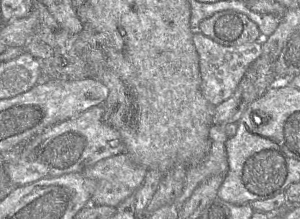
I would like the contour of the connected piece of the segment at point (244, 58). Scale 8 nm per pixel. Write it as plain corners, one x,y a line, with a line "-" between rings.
198,31
193,33
193,44
199,56
201,92
207,101
214,106
223,103
234,94
250,66
262,54
262,41
224,46

